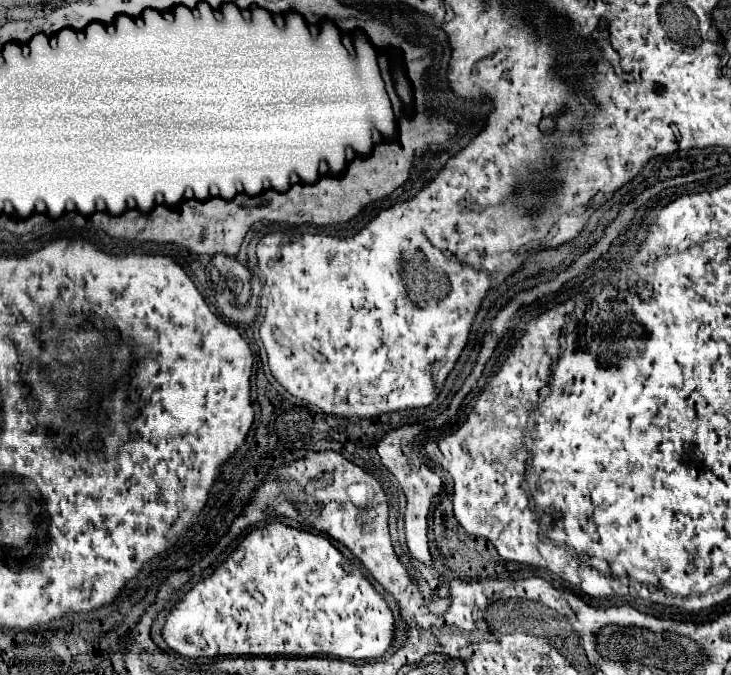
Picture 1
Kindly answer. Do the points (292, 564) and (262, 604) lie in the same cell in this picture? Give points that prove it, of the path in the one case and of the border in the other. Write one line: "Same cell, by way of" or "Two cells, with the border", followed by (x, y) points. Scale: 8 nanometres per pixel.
Same cell, by way of (279, 573), (268, 604)

